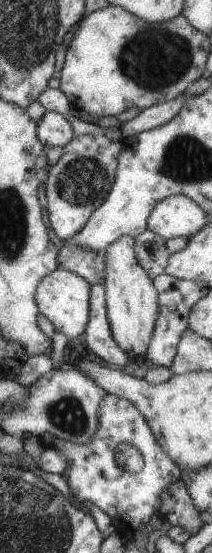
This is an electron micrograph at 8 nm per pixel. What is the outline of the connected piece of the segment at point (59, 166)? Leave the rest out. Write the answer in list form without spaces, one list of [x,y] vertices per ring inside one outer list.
[[[105,135],[75,136],[68,145],[63,148],[63,155],[60,160],[49,169],[49,175],[45,181],[46,193],[42,196],[44,204],[48,209],[50,227],[61,240],[72,238],[88,222],[92,213],[104,203],[110,194],[110,189],[115,183],[115,174],[119,165],[119,156],[123,146],[121,140],[111,141]]]

